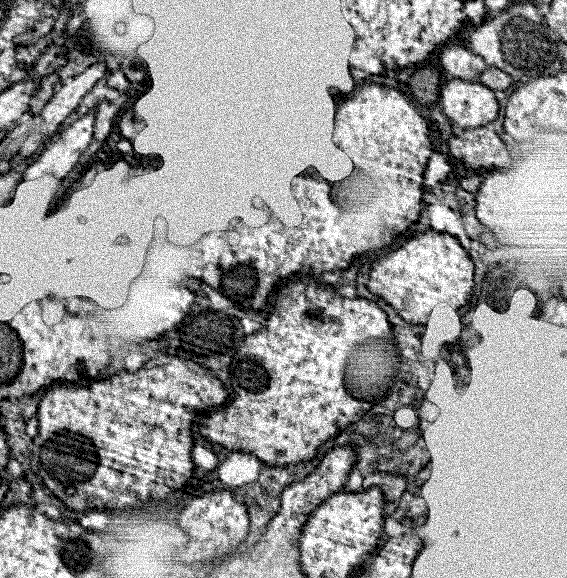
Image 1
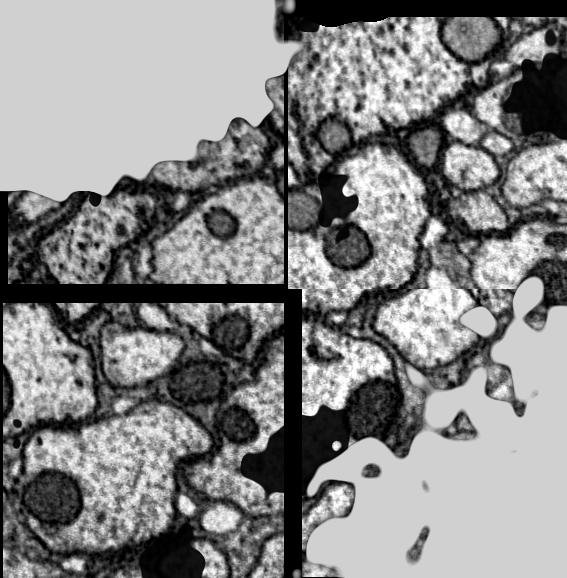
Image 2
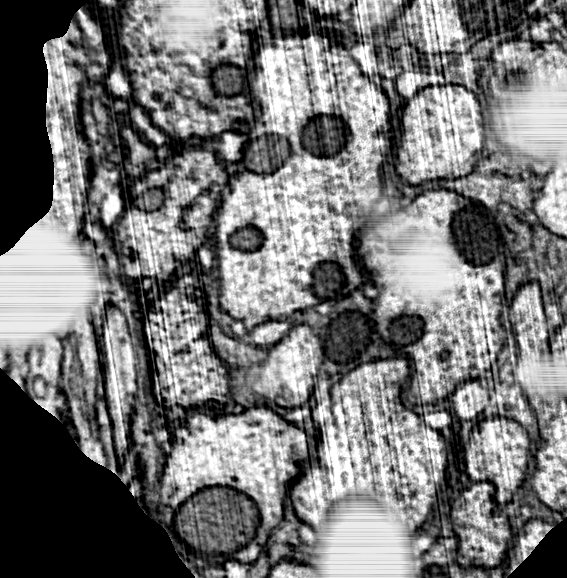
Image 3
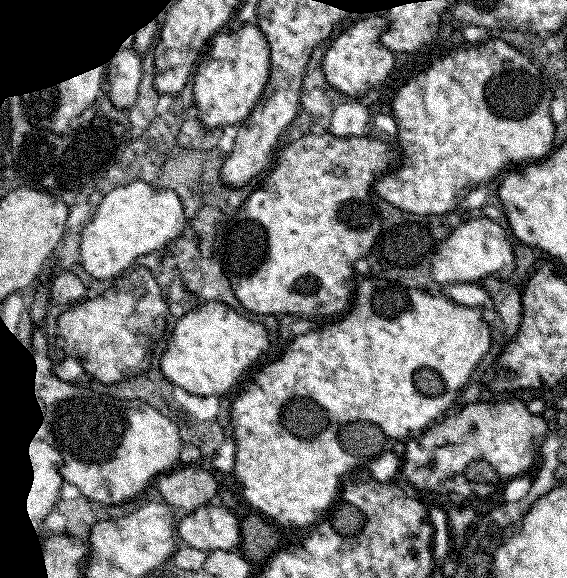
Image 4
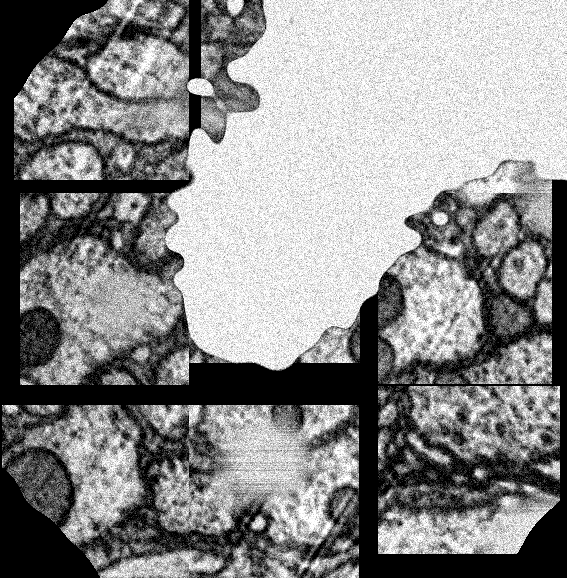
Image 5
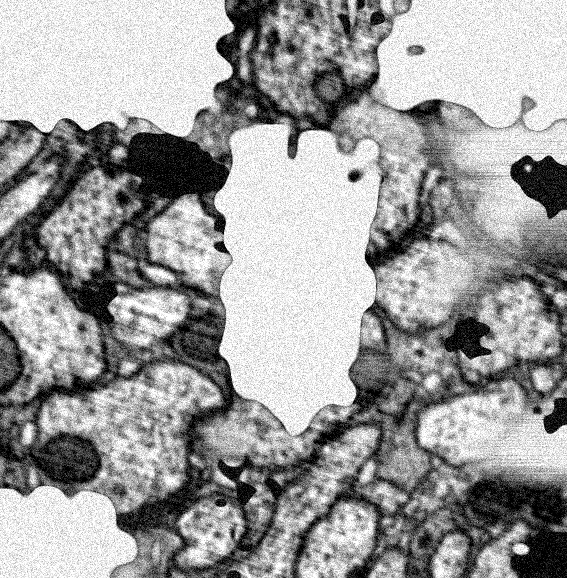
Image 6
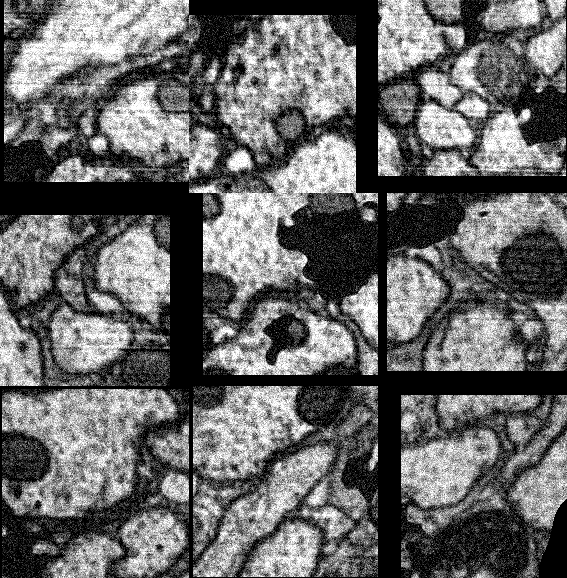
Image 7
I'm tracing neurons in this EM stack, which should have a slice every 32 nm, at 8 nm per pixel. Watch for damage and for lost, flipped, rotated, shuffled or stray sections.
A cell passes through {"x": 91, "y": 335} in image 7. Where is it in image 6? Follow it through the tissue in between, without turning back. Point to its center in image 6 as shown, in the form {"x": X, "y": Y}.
{"x": 143, "y": 318}

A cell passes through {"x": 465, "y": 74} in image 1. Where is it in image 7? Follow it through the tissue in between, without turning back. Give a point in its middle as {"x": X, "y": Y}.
{"x": 434, "y": 83}

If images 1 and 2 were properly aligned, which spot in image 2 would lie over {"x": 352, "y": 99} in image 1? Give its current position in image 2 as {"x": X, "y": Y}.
{"x": 353, "y": 156}

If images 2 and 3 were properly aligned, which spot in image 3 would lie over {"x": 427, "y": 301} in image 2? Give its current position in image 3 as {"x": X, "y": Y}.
{"x": 421, "y": 124}

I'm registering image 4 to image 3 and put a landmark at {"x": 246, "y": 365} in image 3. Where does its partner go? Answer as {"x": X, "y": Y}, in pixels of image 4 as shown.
{"x": 504, "y": 283}

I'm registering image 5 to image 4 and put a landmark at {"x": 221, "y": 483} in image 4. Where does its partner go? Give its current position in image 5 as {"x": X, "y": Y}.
{"x": 478, "y": 258}

